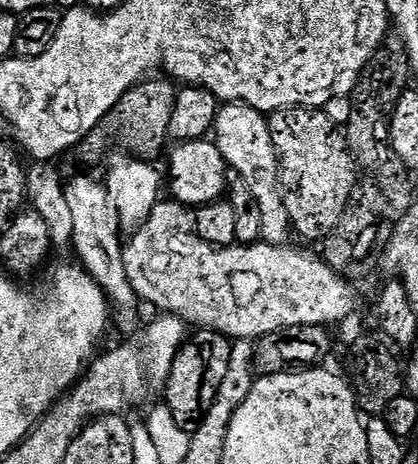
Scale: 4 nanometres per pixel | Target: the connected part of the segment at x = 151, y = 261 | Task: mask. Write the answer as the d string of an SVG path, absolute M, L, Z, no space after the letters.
M160 200L154 206L154 211L146 217L146 221L133 231L134 234L125 239L122 255L124 256L124 272L128 272L128 282L137 292L139 299L150 306L155 306L156 311L163 315L174 315L187 324L195 327L214 330L217 334L224 334L231 340L257 340L266 334L271 334L284 328L293 326L324 326L333 327L333 322L342 322L354 310L354 290L349 286L343 275L335 272L321 257L309 254L306 250L293 250L290 244L272 246L269 244L235 244L232 246L213 246L208 244L194 231L194 214L177 200Z

